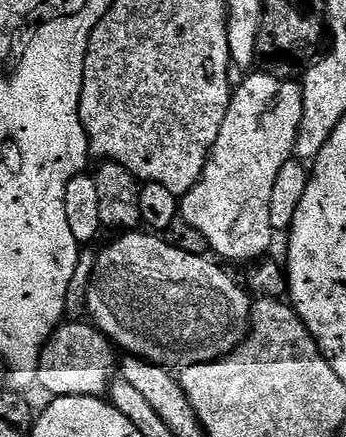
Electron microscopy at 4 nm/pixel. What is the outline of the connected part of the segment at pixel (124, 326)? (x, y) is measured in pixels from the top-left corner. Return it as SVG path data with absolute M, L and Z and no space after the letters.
M126 232L103 254L97 255L86 304L93 325L111 343L123 346L131 355L145 356L149 361L168 368L195 366L227 357L244 341L250 328L249 298L220 267L198 254L189 254L154 232Z

